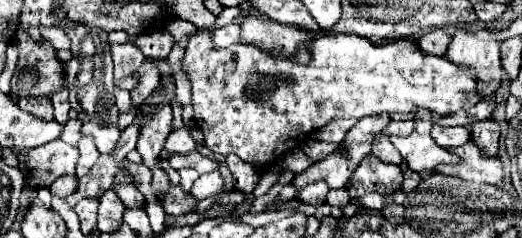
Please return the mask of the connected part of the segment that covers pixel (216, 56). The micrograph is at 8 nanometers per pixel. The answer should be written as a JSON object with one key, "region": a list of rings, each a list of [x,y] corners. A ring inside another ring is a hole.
{"region":[[[198,30],[189,39],[189,47],[185,51],[185,69],[189,73],[189,79],[191,79],[191,97],[193,97],[193,111],[195,111],[195,125],[197,129],[203,131],[203,137],[205,137],[205,145],[213,151],[213,153],[223,153],[223,155],[237,155],[239,159],[243,159],[245,163],[253,165],[255,169],[263,169],[263,167],[269,167],[273,163],[277,163],[281,159],[281,155],[287,151],[287,149],[293,149],[297,147],[299,143],[303,143],[307,139],[309,133],[313,133],[315,129],[323,127],[327,121],[335,119],[335,117],[343,117],[343,119],[349,119],[349,117],[367,117],[367,115],[379,115],[381,111],[385,113],[409,113],[409,111],[415,111],[417,107],[425,107],[425,109],[431,109],[435,113],[441,113],[441,115],[447,115],[447,113],[453,113],[457,109],[469,109],[473,107],[475,103],[479,103],[483,97],[477,95],[477,75],[473,73],[471,67],[461,67],[445,57],[439,57],[439,55],[429,55],[429,53],[423,53],[415,41],[411,39],[399,39],[399,41],[393,41],[393,43],[387,43],[387,45],[371,45],[367,39],[359,37],[359,35],[345,35],[345,33],[331,33],[331,35],[321,35],[317,39],[313,39],[313,43],[309,43],[309,51],[311,51],[311,61],[307,65],[303,63],[293,63],[291,59],[273,59],[273,55],[265,55],[265,51],[261,51],[261,47],[253,47],[253,45],[241,45],[241,43],[235,43],[233,47],[227,48],[214,48],[208,43],[207,33],[210,30]]]}

